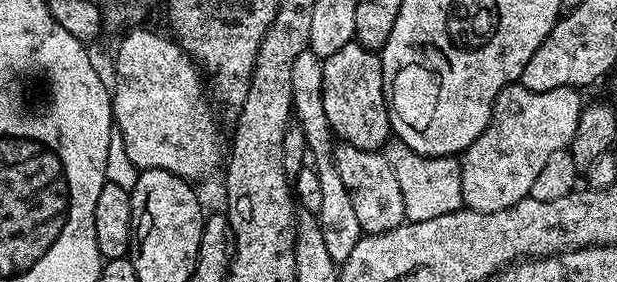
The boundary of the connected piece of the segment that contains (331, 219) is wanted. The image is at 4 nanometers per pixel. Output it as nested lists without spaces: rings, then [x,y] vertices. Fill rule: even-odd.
[[[310,49],[299,52],[299,56],[295,56],[295,64],[291,64],[291,96],[293,97],[295,121],[302,126],[308,153],[315,163],[319,185],[323,192],[321,207],[316,214],[317,222],[321,226],[328,255],[337,264],[340,264],[347,260],[347,256],[351,256],[355,244],[359,244],[359,240],[363,237],[363,231],[355,216],[355,208],[351,205],[349,190],[343,188],[343,180],[340,179],[339,172],[333,163],[335,135],[333,129],[329,127],[327,112],[323,112],[323,68],[321,64],[322,59],[316,58]]]

